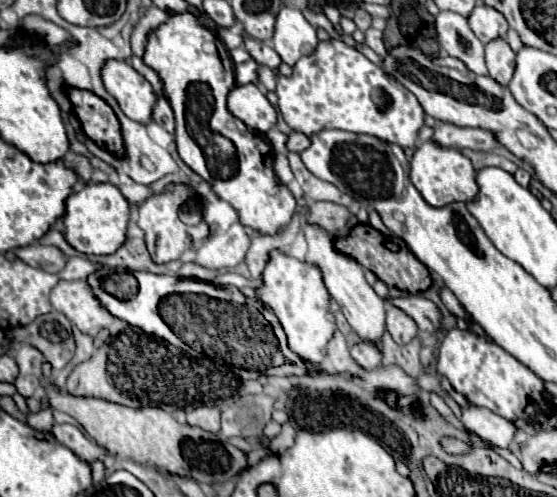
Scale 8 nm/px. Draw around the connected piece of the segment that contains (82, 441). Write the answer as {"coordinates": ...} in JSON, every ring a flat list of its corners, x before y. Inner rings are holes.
{"coordinates":[[53,424,51,432,53,432,53,436,63,446,67,446,69,450,73,450,81,460,85,460,89,464,95,462,95,460,99,460,99,458,103,458,103,456,107,456,107,452,101,446,97,446,95,442,91,442,77,426,71,426,71,424]]}

